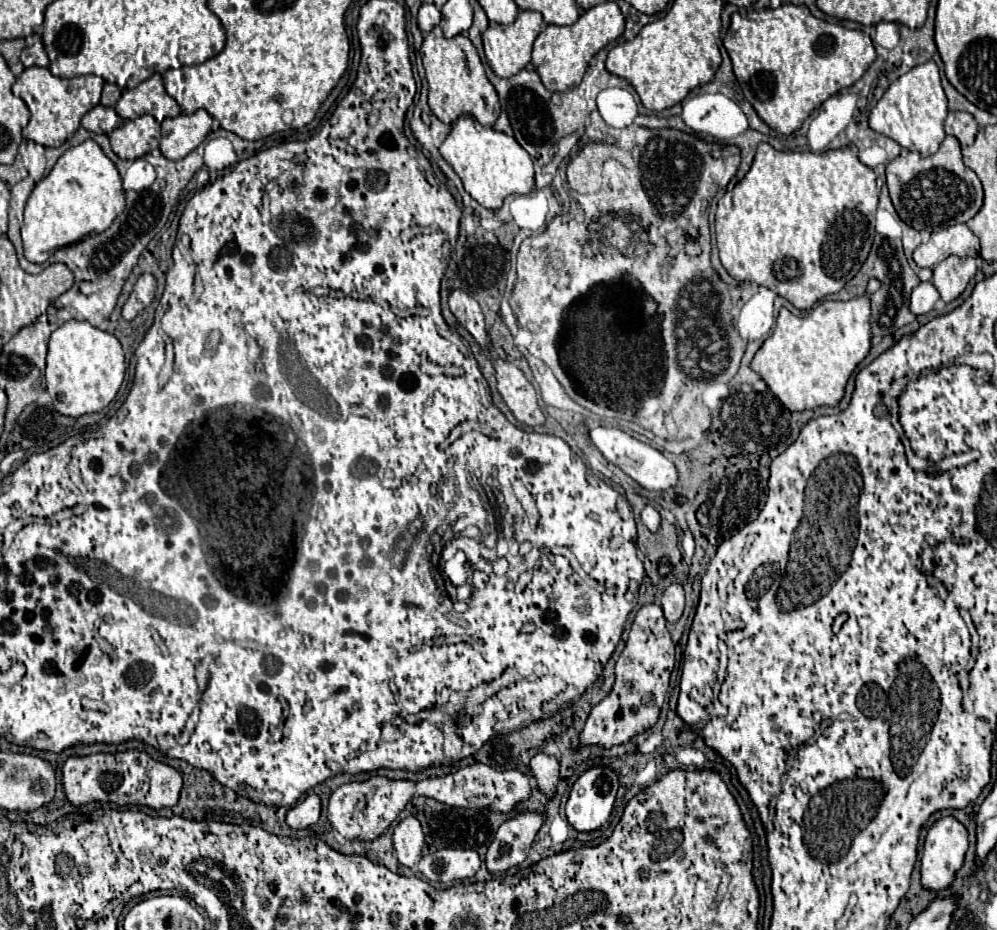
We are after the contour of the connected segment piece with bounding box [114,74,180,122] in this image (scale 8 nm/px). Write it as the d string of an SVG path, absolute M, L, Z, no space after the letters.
M160 74L150 76L148 80L144 80L142 84L138 84L132 90L124 90L118 104L114 106L114 110L126 120L138 118L138 116L150 112L158 122L162 122L166 116L180 114L180 106L164 90Z

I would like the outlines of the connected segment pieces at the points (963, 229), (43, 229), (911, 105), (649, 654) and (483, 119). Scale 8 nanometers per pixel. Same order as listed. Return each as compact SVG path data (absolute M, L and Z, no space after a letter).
M954 224L934 232L928 242L922 242L914 250L914 262L920 268L932 268L952 254L960 258L980 254L980 242L966 224Z
M84 140L82 144L68 148L58 158L52 172L34 186L22 222L24 256L34 264L44 264L56 248L110 228L122 210L124 188L118 168L94 140Z
M928 60L912 68L910 72L906 72L888 86L884 96L870 112L870 128L884 136L890 136L906 150L920 152L922 156L930 156L938 152L946 136L944 134L946 114L948 114L948 102L940 84L940 72L934 60Z
M672 584L666 588L666 592L662 594L662 608L658 604L648 604L638 610L626 640L626 648L616 660L614 688L602 702L598 702L590 710L590 716L582 732L578 734L578 744L574 750L580 750L584 746L612 748L632 740L642 730L656 724L658 710L662 708L664 694L668 690L670 674L674 668L674 642L666 628L666 620L678 622L682 612L684 612L684 588L680 584Z
M438 26L424 38L420 54L422 54L422 64L426 70L428 84L430 84L428 106L438 116L438 120L442 120L444 124L452 124L456 122L458 116L470 114L482 126L492 126L496 122L500 114L500 102L498 102L496 88L486 78L482 60L474 44L470 44L466 36L458 34L454 38L444 38Z

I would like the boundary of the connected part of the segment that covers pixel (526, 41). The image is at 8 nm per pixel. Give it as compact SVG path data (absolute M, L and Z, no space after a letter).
M522 10L518 14L518 18L508 24L492 24L486 30L484 36L484 52L486 52L486 60L490 64L490 68L500 76L500 78L510 78L514 74L518 74L528 62L530 62L530 54L532 54L532 44L536 40L536 36L540 34L540 30L544 28L544 20L540 12L532 12L532 10Z

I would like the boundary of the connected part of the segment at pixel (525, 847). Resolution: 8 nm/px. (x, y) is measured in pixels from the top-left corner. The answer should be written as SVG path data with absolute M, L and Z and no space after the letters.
M522 812L516 818L504 822L486 854L488 872L504 874L506 870L522 864L542 824L544 816L536 812Z

